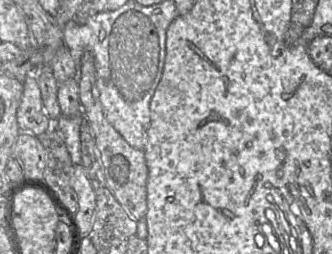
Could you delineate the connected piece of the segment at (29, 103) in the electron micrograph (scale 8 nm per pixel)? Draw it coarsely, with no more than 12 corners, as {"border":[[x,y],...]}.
{"border":[[35,76],[23,80],[17,110],[22,132],[39,136],[49,127]]}

